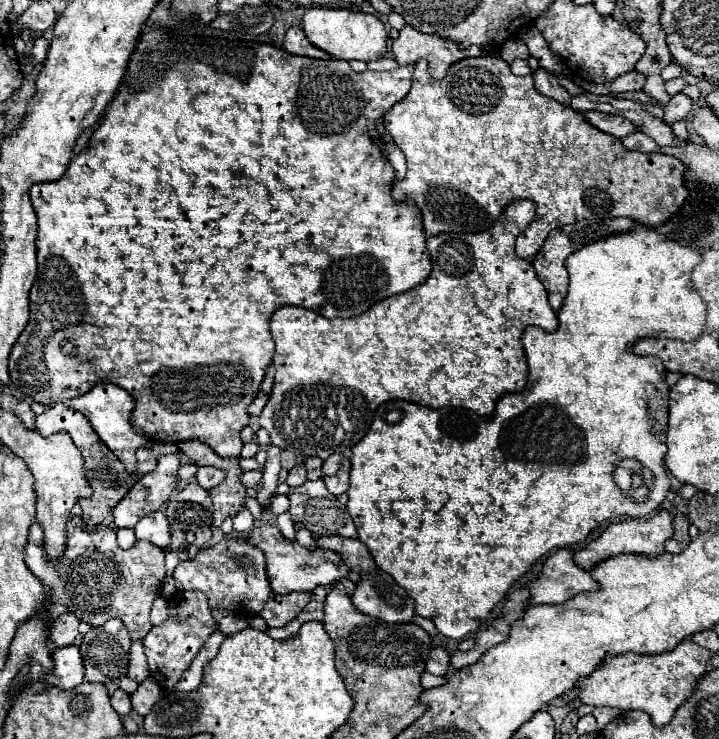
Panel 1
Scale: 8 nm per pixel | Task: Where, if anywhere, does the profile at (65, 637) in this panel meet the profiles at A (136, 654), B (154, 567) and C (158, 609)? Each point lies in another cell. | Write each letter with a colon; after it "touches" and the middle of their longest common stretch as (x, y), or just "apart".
A: apart
B: touches (75, 615)
C: apart

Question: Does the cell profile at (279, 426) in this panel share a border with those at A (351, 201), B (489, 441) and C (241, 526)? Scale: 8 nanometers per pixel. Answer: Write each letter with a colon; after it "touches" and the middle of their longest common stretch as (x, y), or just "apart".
A: touches (342, 317)
B: touches (463, 406)
C: apart

